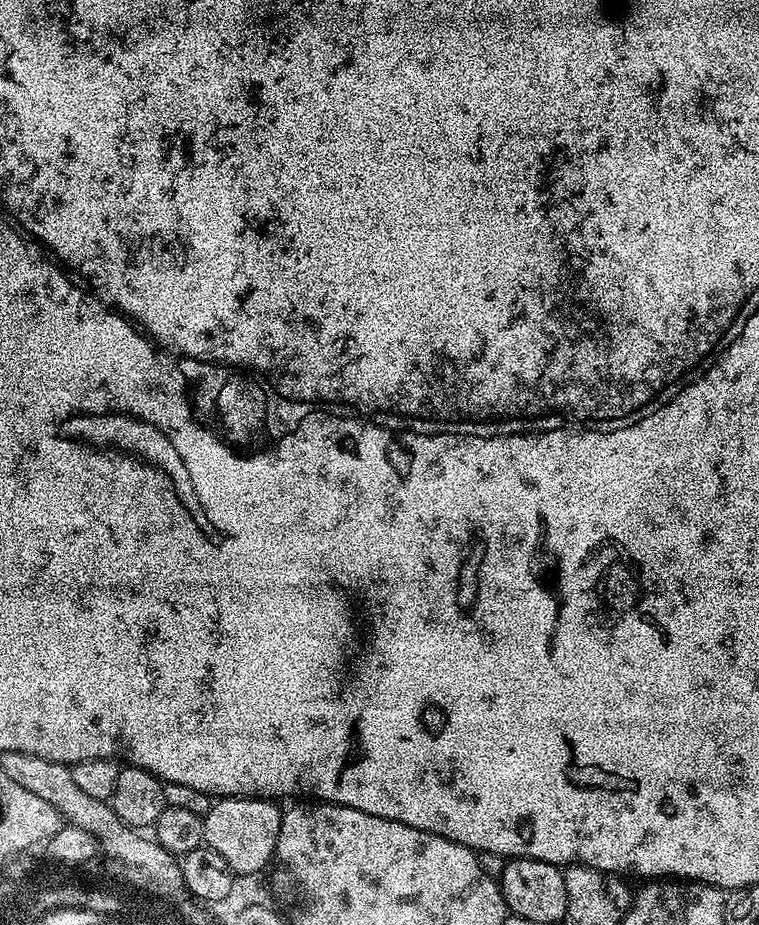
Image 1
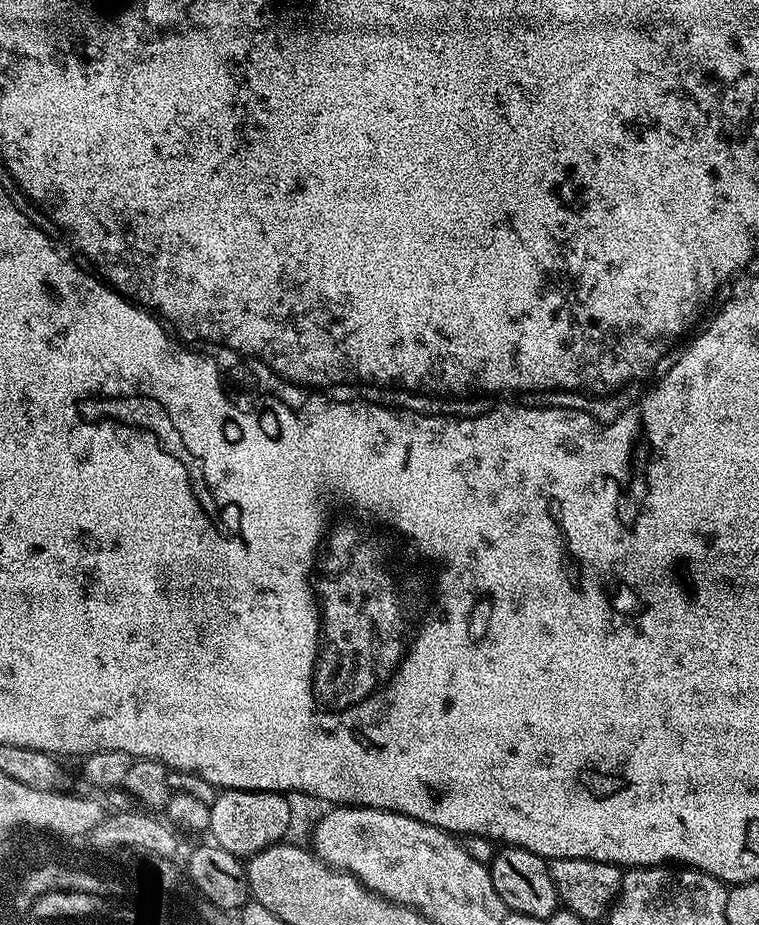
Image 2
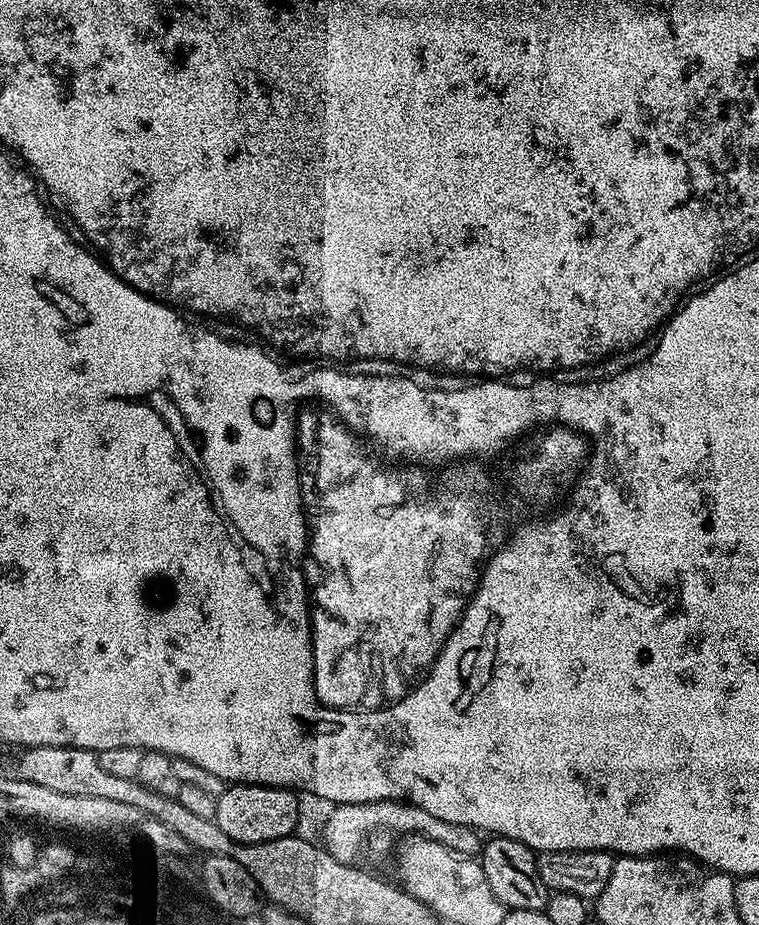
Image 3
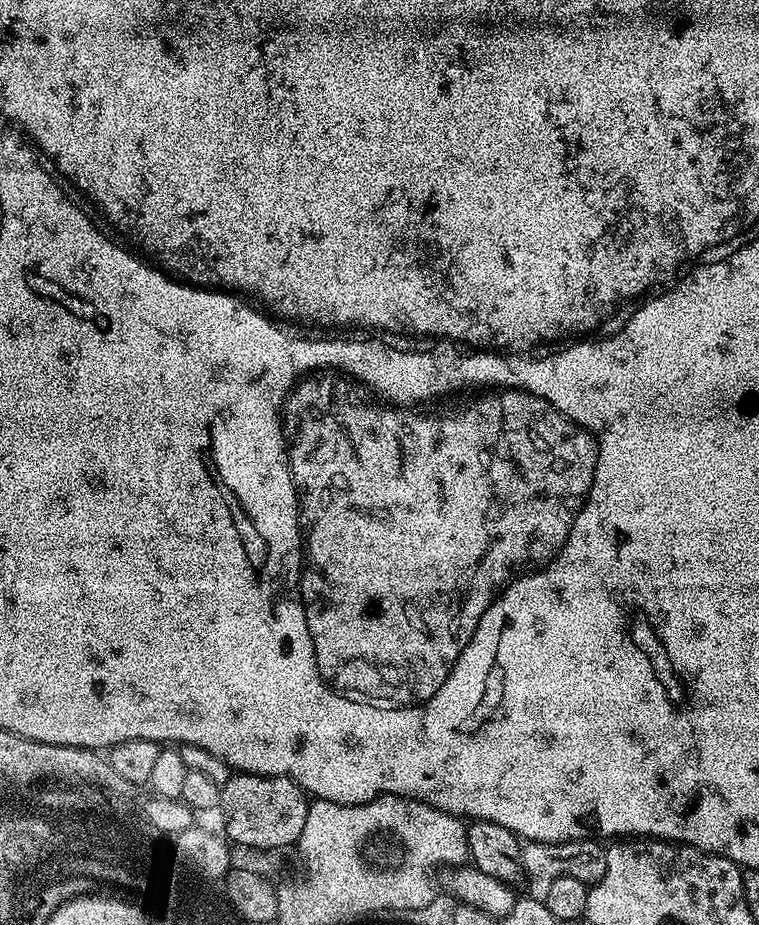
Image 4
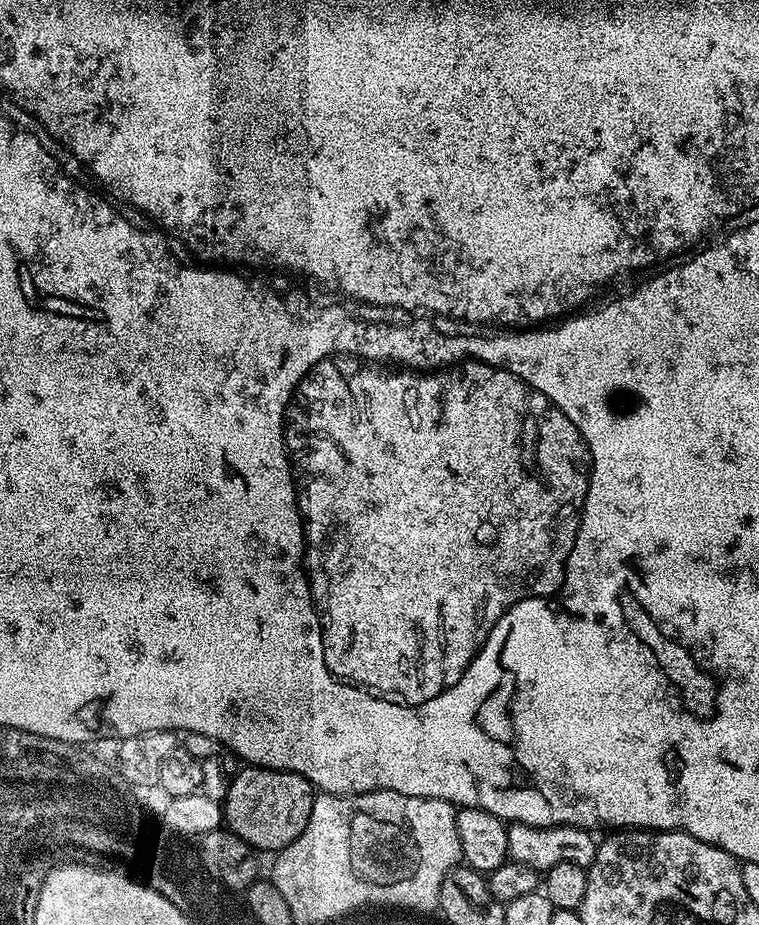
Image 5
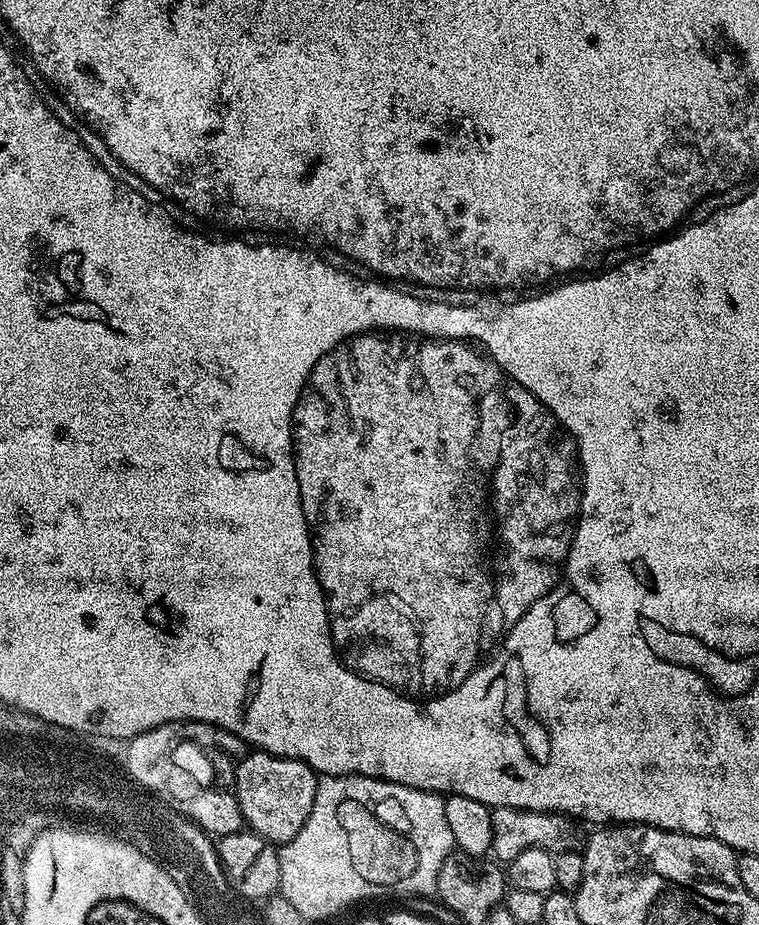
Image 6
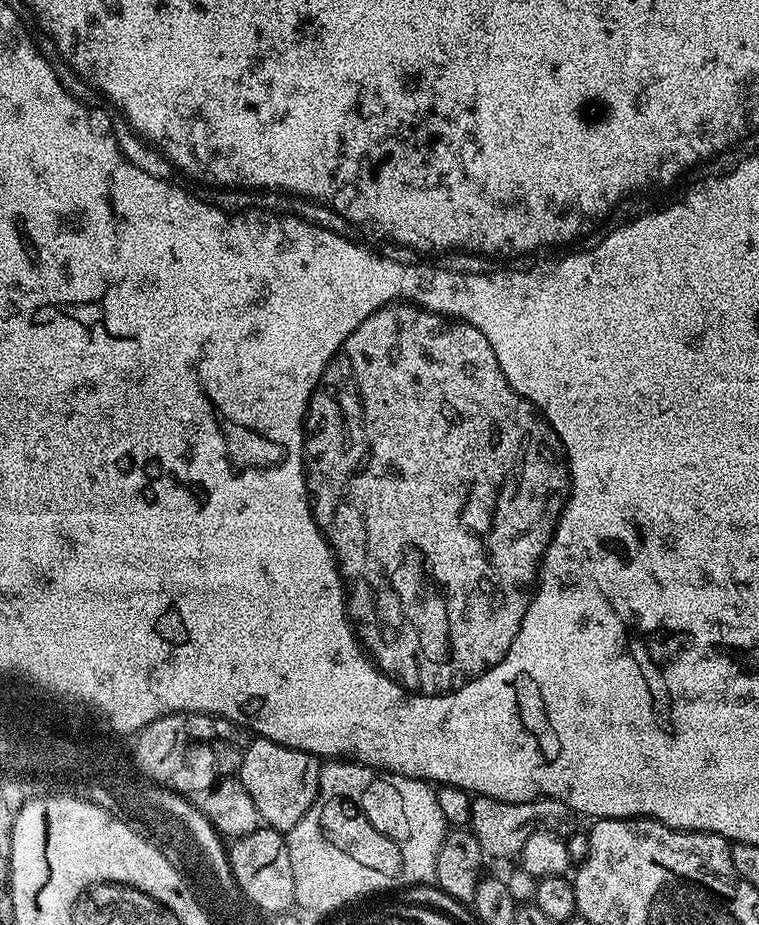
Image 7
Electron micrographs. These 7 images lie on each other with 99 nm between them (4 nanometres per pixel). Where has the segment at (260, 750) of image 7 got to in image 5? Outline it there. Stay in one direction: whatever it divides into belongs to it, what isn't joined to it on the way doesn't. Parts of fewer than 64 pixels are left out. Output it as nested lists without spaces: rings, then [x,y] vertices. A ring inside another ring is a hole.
[[[255,766],[241,767],[238,775],[231,777],[226,790],[226,798],[222,801],[223,823],[227,831],[248,843],[248,847],[257,853],[269,852],[275,854],[306,830],[306,822],[310,822],[310,810],[314,799],[314,789],[310,781],[293,772],[280,772],[276,768],[257,768]]]

